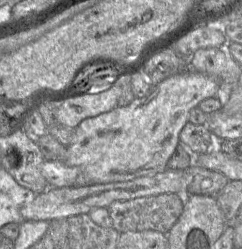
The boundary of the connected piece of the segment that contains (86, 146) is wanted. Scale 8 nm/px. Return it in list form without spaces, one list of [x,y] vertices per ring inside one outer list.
[[[188,69],[184,72],[178,73],[176,75],[170,76],[160,82],[159,84],[153,86],[151,91],[144,97],[135,98],[129,105],[119,107],[116,106],[113,110],[100,114],[96,117],[87,118],[83,120],[75,129],[74,137],[71,144],[67,147],[67,158],[65,164],[68,166],[78,167],[80,169],[80,174],[78,175],[75,186],[82,187],[94,184],[105,184],[113,182],[124,182],[130,181],[132,179],[143,177],[143,176],[154,176],[157,173],[163,172],[167,169],[167,163],[172,154],[174,153],[176,147],[180,143],[179,135],[183,127],[189,120],[190,111],[197,107],[203,100],[215,96],[222,95],[222,84],[215,78],[208,76],[206,74],[197,72],[193,69]]]

